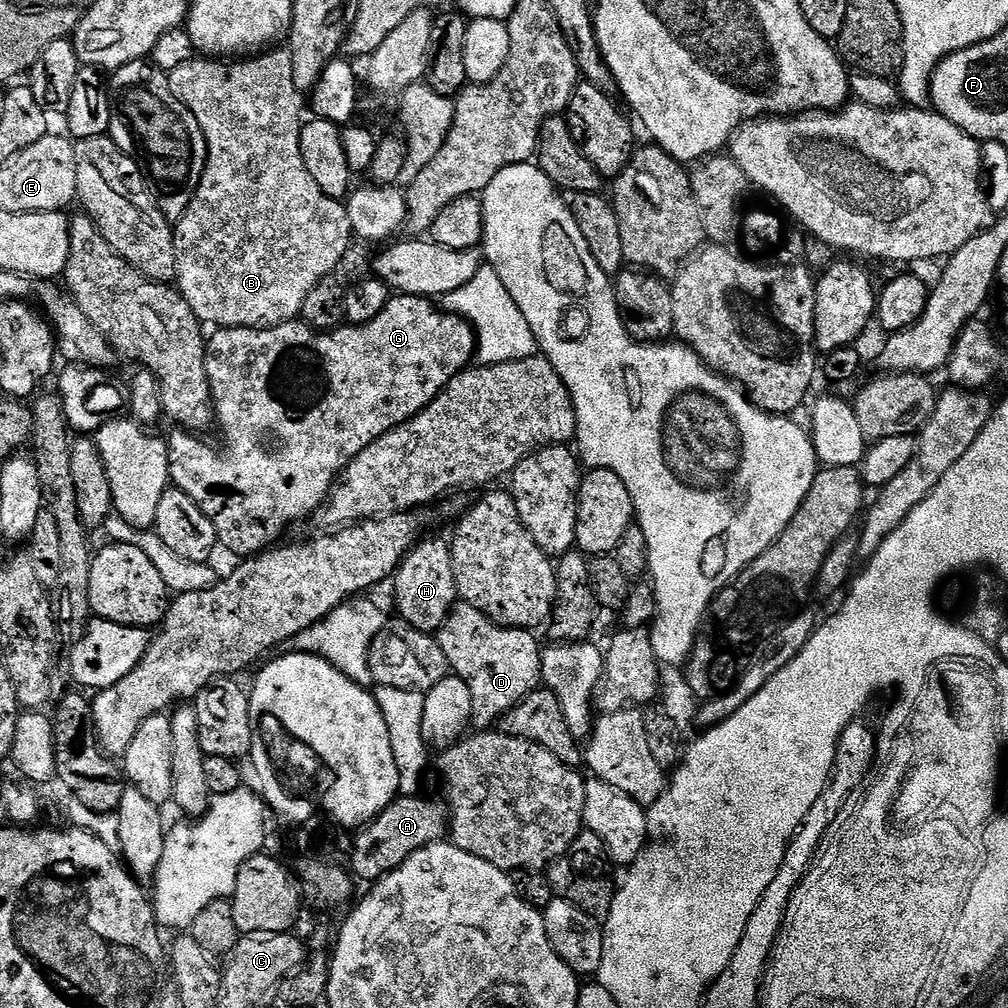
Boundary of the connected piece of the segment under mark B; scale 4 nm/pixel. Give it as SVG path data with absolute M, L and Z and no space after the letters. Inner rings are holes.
M268 50L263 54L253 55L251 58L240 58L235 62L221 62L216 58L197 58L186 62L186 66L178 66L178 70L168 73L168 81L174 90L174 94L178 96L183 104L190 110L190 114L194 114L194 118L198 118L198 126L202 126L202 134L206 138L206 146L208 147L208 161L204 167L202 174L202 182L196 191L196 197L190 202L190 206L182 214L182 218L175 221L174 235L176 237L176 279L178 290L186 298L186 302L190 306L190 310L194 310L194 314L200 319L201 325L209 326L208 324L216 324L217 329L222 328L272 328L276 324L284 324L287 320L294 320L300 316L302 306L306 302L306 294L310 294L310 290L314 290L314 286L318 286L318 282L322 282L327 276L333 275L337 270L336 267L340 264L340 259L348 252L348 247L354 243L354 235L348 217L346 207L341 201L330 198L326 194L322 194L322 189L319 188L318 182L314 182L314 178L310 175L310 170L306 170L306 162L302 162L302 146L300 145L300 130L302 127L302 119L300 120L300 100L301 93L296 91L294 86L294 66L292 65L291 51L272 52L276 50Z

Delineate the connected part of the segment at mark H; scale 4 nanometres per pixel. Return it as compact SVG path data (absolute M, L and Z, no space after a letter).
M421 539L420 543L400 561L394 573L396 580L396 608L399 619L406 621L420 632L439 633L458 602L452 546L447 539Z

